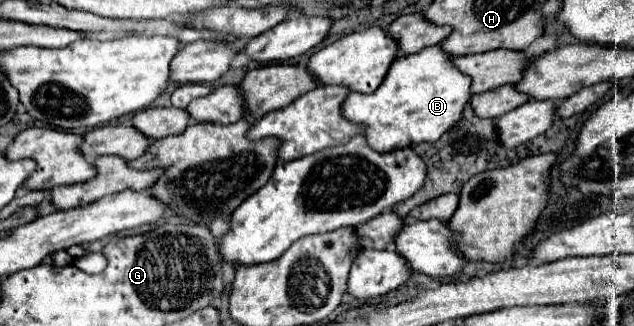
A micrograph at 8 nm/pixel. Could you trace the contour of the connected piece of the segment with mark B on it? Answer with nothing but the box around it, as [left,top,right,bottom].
[343,45,471,153]

